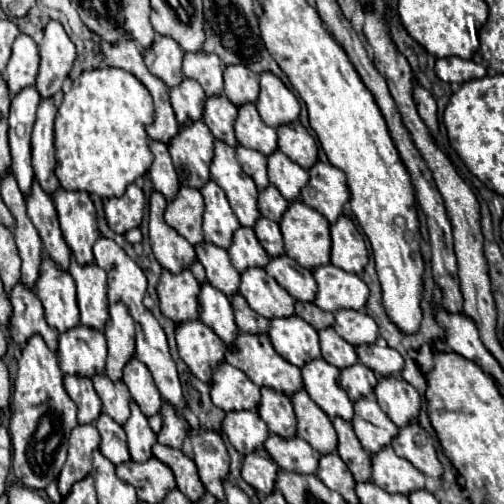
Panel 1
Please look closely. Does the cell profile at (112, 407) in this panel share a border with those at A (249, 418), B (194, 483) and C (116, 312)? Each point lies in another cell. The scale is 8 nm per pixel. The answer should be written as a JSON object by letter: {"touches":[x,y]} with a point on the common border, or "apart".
{"A":"apart","B":"apart","C":{"touches":[110,377]}}

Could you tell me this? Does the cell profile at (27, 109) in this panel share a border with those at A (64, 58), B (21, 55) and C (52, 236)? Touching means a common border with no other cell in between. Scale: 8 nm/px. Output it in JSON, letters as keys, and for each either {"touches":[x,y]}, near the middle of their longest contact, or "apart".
{"A":{"touches":[38,91]},"B":{"touches":[23,87]},"C":{"touches":[30,187]}}

